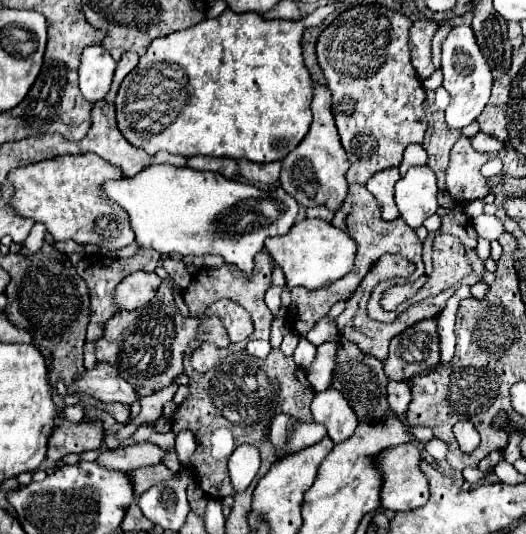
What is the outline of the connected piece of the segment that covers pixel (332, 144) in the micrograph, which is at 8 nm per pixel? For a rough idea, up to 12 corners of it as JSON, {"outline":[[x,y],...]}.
{"outline":[[314,84],[312,124],[282,160],[300,206],[336,212],[350,160],[328,88]]}

